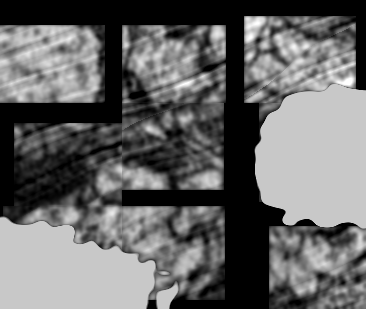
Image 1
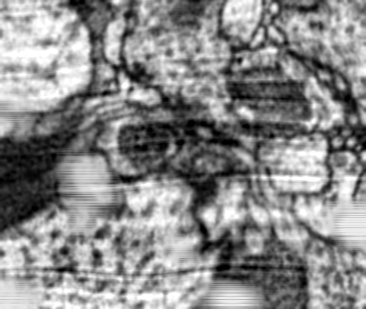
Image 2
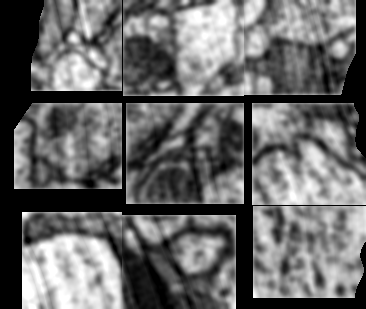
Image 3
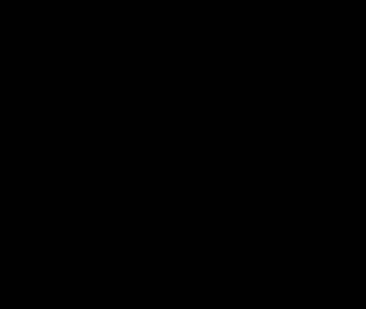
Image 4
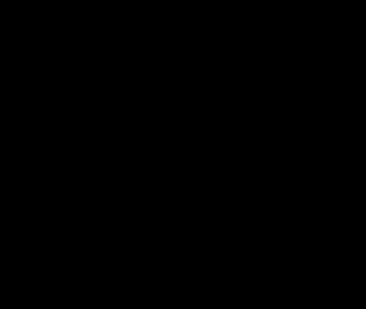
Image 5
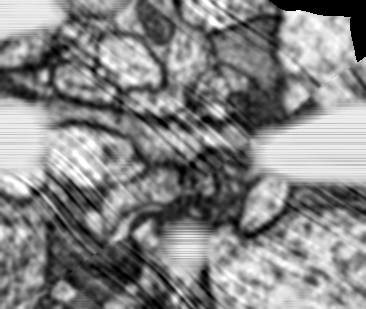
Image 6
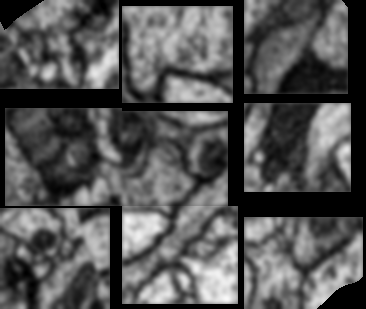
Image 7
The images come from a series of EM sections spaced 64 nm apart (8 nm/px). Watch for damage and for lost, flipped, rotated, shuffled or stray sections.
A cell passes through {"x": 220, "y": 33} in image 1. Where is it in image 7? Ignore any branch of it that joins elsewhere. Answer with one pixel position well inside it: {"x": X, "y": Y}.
{"x": 222, "y": 277}

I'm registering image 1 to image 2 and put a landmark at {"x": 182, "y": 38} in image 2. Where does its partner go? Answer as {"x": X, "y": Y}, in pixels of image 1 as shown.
{"x": 174, "y": 58}

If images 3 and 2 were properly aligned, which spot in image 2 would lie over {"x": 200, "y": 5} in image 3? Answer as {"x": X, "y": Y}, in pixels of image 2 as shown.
{"x": 325, "y": 153}

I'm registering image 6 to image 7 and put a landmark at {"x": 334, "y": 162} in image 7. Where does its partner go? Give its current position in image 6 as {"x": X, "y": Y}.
{"x": 285, "y": 54}

